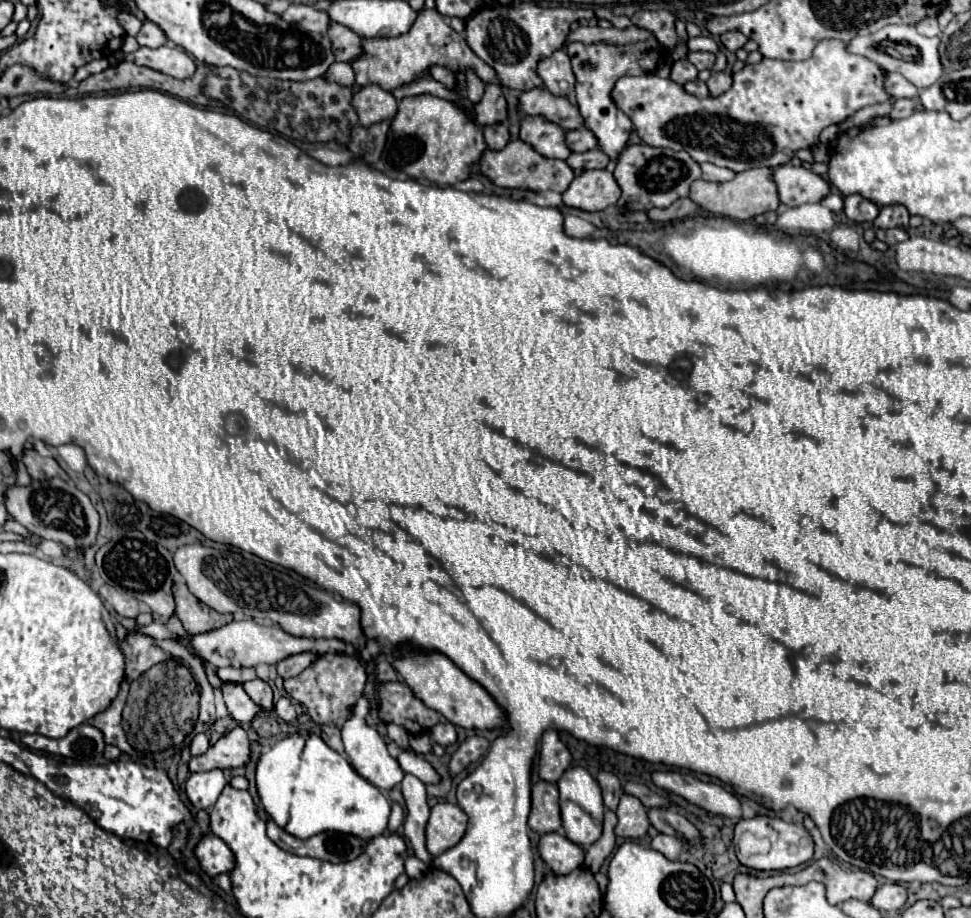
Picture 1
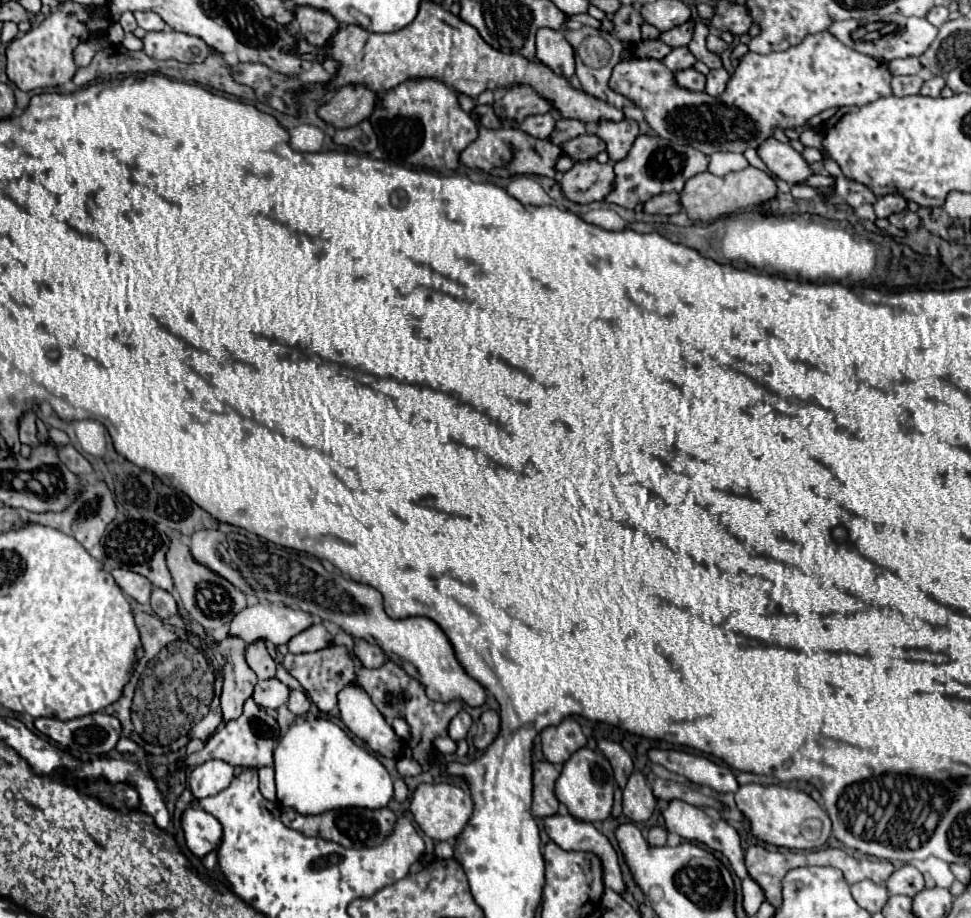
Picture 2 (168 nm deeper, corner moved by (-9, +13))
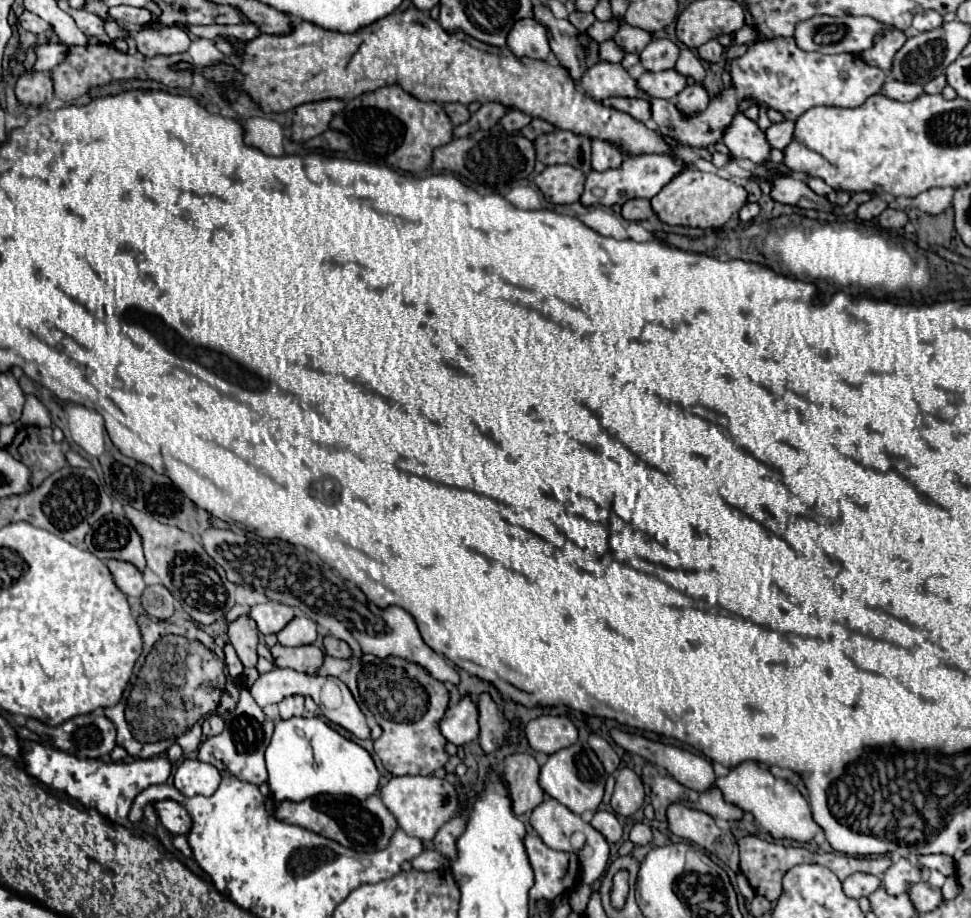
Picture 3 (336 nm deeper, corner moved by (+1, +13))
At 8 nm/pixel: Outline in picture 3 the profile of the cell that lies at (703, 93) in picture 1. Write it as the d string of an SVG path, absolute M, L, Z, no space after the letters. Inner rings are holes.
M676 69L670 71L660 71L660 73L650 73L646 71L638 79L638 87L646 91L652 97L662 97L662 99L674 99L684 87L686 87L686 77L680 75Z

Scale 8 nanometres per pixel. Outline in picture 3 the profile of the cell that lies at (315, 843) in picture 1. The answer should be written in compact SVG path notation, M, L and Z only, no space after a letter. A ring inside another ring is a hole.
M318 795L302 803L284 801L276 807L276 819L314 831L326 839L332 839L354 851L380 851L388 845L398 823L394 815L384 807L378 795L370 795L366 801L358 801L348 795Z

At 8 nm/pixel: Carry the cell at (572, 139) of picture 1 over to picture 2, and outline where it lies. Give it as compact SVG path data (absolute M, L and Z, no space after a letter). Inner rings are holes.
M556 119L556 127L550 135L550 141L554 145L560 145L564 143L566 139L572 139L572 137L578 137L578 135L584 135L586 133L586 125L582 121L576 121L576 119Z

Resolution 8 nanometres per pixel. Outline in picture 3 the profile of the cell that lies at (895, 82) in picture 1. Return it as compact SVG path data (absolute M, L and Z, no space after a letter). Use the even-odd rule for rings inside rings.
M902 31L886 33L884 37L876 37L874 47L866 49L862 53L862 59L872 67L878 67L882 71L890 71L892 69L892 59L904 43L906 43L906 35Z

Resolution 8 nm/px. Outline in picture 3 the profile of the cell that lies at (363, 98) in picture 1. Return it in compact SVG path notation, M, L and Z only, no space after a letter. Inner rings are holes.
M324 99L316 103L304 103L294 109L292 115L292 139L294 141L308 141L328 129L332 115L344 109L342 99Z

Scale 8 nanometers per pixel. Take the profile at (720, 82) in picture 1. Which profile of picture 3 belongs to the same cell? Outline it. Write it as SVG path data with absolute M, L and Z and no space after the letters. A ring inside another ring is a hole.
M694 83L694 85L686 87L686 89L676 97L678 109L684 111L686 115L704 111L704 109L708 107L708 101L710 101L710 95L708 95L708 91L704 89L702 83Z

